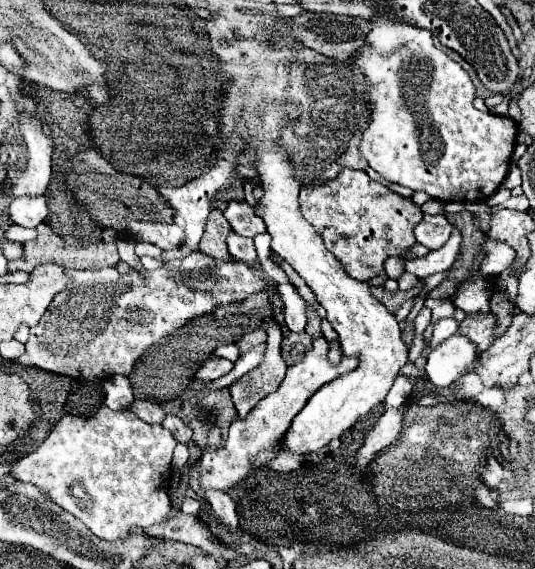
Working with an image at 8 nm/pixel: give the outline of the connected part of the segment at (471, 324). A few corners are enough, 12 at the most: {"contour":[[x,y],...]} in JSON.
{"contour":[[477,313],[459,325],[481,351],[493,343],[497,319]]}

